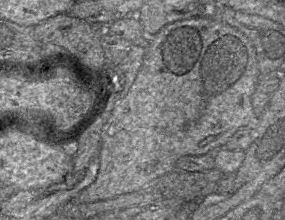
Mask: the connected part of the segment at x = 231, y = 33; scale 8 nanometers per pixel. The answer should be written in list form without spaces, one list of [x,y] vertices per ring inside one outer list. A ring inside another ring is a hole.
[[[203,16],[164,26],[150,37],[132,86],[115,104],[102,127],[99,171],[95,181],[74,201],[91,203],[138,191],[176,169],[176,162],[182,156],[204,155],[224,147],[237,130],[255,122],[252,96],[259,77],[255,48],[238,29]]]

